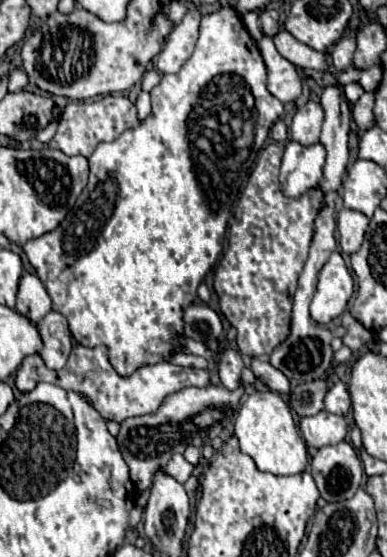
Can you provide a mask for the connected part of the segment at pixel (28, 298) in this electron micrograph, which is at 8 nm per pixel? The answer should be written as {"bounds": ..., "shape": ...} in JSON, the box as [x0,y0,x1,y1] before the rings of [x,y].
{"bounds":[16,272,50,324],"shape":[[[26,272],[26,276],[22,276],[16,310],[32,324],[38,324],[38,320],[50,312],[50,296],[40,278],[32,272]]]}

